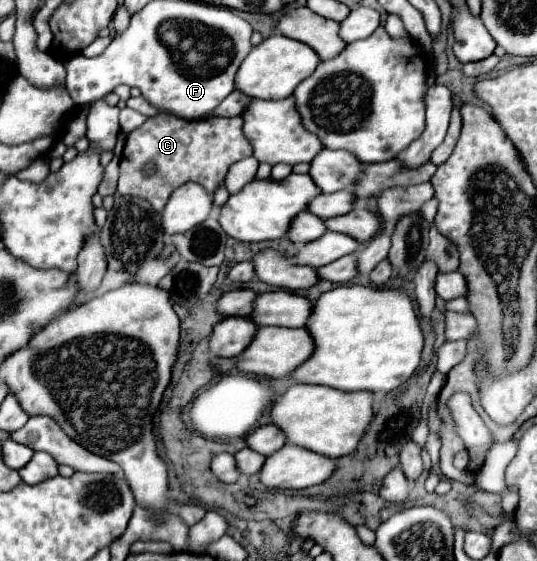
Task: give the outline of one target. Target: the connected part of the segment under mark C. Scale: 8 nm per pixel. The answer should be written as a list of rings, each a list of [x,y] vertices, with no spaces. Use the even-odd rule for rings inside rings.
[[[157,114],[147,118],[143,126],[127,134],[127,142],[121,156],[121,176],[117,193],[137,196],[147,200],[157,212],[161,212],[175,188],[185,182],[199,182],[211,194],[225,180],[229,166],[241,158],[253,154],[249,138],[243,134],[243,118],[219,118],[211,116],[205,120],[181,120],[171,114]],[[153,162],[157,166],[153,176],[143,176],[141,166]]]

